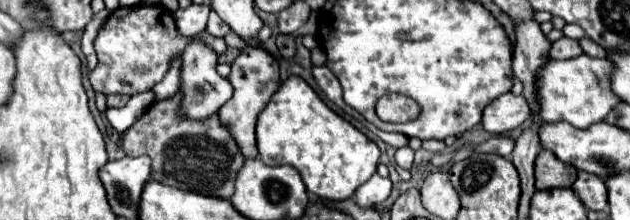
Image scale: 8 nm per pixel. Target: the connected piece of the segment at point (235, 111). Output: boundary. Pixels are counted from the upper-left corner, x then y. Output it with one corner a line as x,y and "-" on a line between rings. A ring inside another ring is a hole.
229,33
225,37
225,43
231,47
241,49
241,55
235,59
235,63
231,65
231,75
227,77
229,83
233,85
235,93
233,97
225,103
225,107
219,109
219,117
221,121
231,129
231,135
235,137
239,149
243,151
243,155
247,159
255,159
257,157
257,143
255,143
255,123
257,123
257,115
265,109
265,105
269,103
269,99
273,97
273,93
279,87
279,63
273,55
269,55
263,49
255,49
249,47
243,39
239,39
239,35

